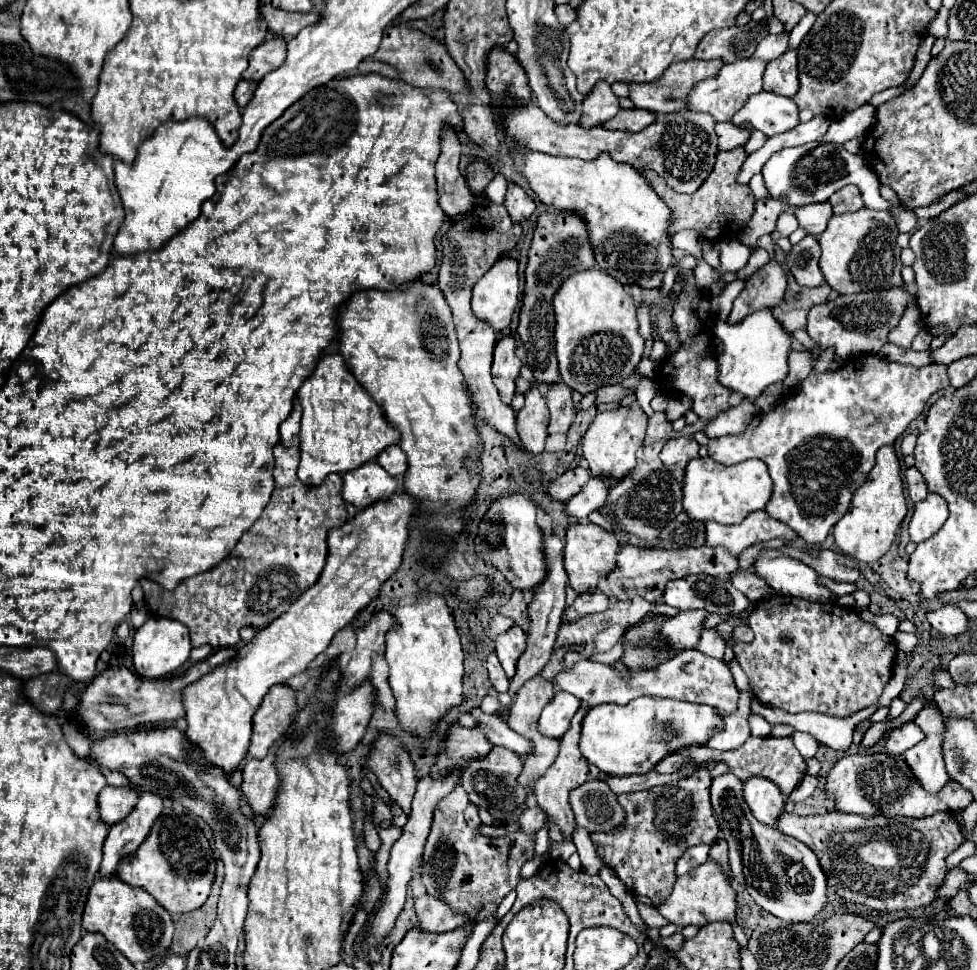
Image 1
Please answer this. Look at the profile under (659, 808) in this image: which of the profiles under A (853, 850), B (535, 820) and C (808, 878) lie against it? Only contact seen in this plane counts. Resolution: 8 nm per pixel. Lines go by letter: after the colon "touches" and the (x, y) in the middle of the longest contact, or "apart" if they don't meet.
A: apart
B: apart
C: touches (712, 807)

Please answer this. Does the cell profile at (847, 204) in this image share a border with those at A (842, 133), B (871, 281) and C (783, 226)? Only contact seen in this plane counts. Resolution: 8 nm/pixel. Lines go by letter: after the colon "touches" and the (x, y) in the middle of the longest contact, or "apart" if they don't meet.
A: touches (853, 185)
B: touches (848, 211)
C: apart

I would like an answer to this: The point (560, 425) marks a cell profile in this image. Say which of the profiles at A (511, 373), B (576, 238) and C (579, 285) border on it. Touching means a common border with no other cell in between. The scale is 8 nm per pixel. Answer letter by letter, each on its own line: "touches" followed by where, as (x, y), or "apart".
A: apart
B: touches (550, 384)
C: touches (567, 385)

